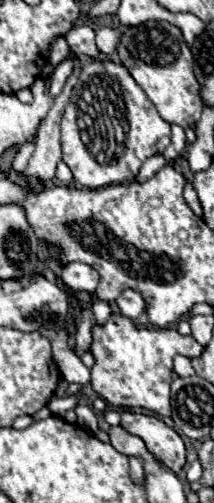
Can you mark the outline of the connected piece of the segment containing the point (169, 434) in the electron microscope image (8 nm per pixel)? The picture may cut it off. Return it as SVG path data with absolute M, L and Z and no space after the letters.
M123 412L121 414L121 426L139 436L145 444L147 450L163 462L169 470L179 474L185 466L185 444L181 436L169 428L163 420L147 414L133 414L133 412Z

